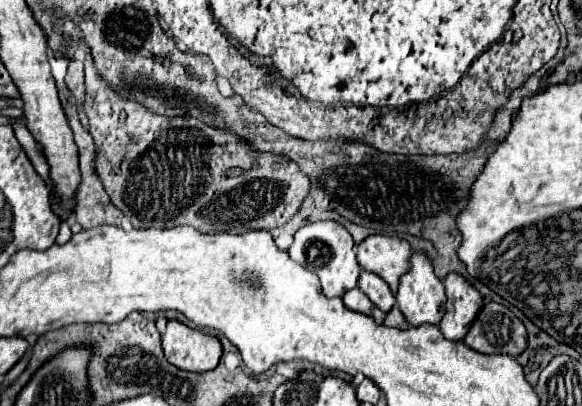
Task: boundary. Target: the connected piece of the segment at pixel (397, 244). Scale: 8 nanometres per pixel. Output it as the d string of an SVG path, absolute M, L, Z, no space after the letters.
M374 234L358 244L360 266L386 280L394 294L398 292L400 276L410 270L410 256L410 244L396 236Z

